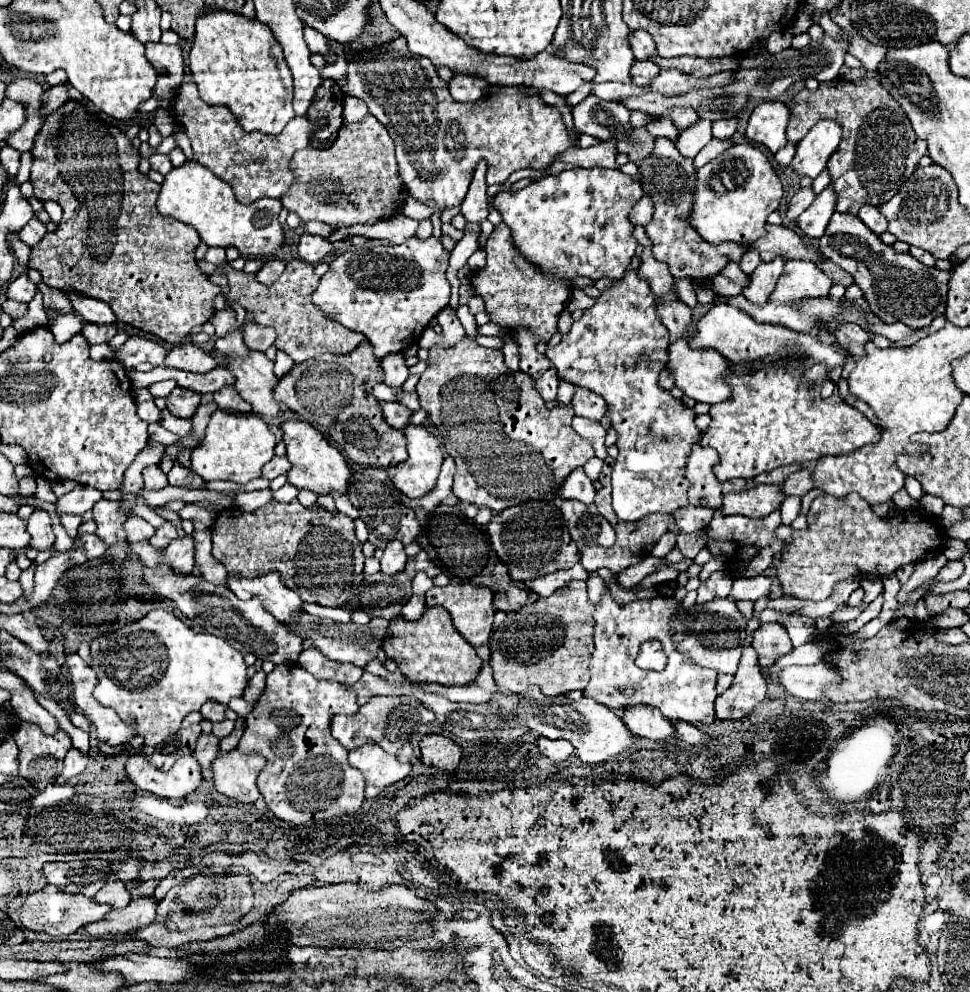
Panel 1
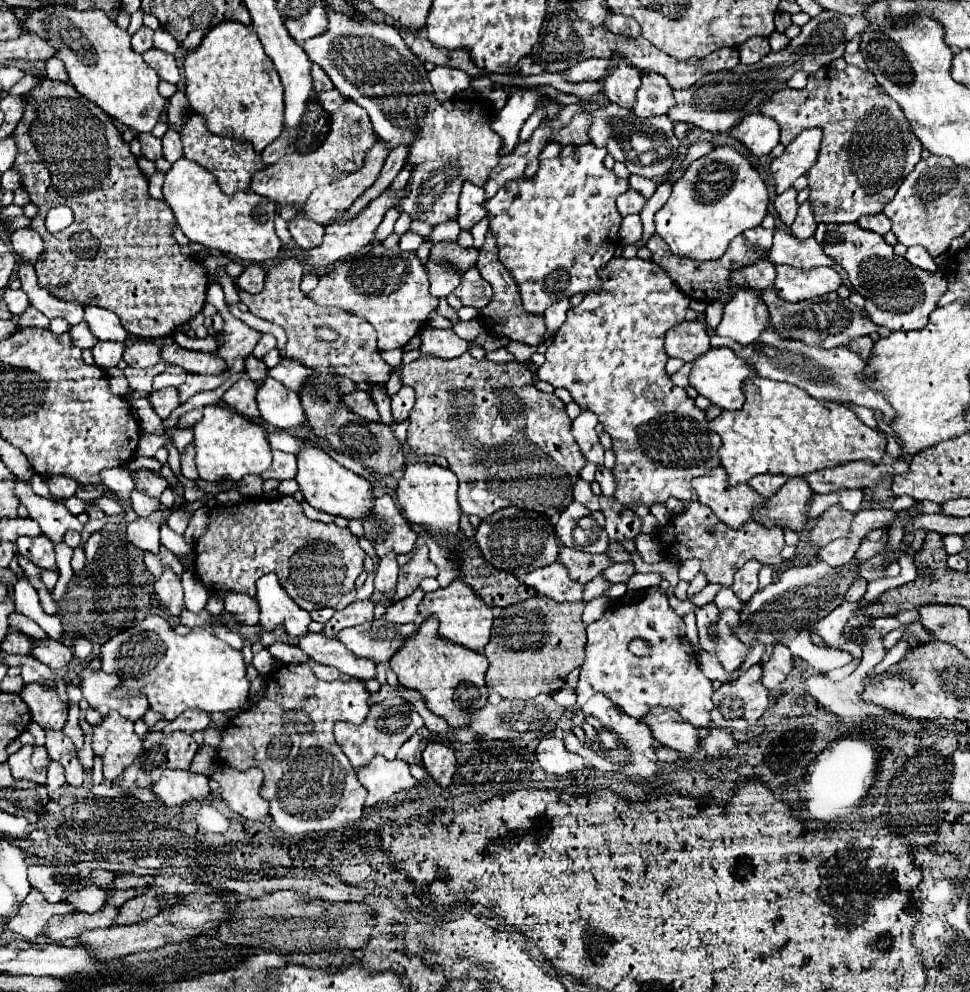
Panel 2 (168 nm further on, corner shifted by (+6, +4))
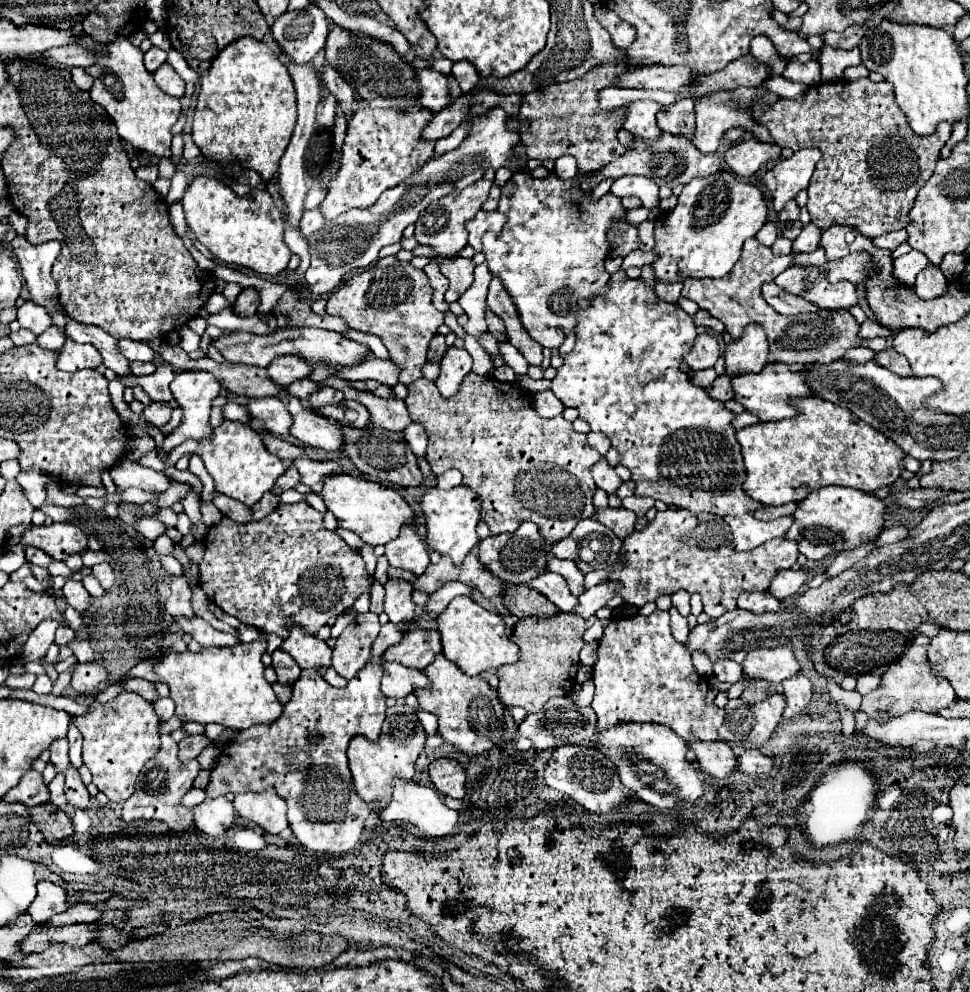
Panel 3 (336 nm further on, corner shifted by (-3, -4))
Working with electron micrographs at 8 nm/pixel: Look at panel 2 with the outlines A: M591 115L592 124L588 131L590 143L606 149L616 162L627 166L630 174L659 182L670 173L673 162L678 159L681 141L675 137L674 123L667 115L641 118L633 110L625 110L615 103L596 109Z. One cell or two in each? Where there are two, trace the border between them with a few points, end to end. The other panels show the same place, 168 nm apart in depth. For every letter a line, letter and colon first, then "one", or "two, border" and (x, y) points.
A: one

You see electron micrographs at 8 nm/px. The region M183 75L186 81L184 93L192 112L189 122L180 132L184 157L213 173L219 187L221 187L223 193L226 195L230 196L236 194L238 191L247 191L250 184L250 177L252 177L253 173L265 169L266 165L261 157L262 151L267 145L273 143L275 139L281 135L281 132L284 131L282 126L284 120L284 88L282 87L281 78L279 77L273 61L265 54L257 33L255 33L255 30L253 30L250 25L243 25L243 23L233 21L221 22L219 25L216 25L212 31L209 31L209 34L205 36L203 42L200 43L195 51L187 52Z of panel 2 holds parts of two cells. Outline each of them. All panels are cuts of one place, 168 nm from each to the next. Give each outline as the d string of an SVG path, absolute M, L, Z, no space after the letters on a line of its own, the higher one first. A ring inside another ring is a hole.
M233 21L216 25L195 51L187 52L183 75L186 81L184 93L191 112L201 115L212 135L252 143L256 153L261 154L284 131L284 88L281 78L250 25Z
M191 114L189 122L180 132L180 136L184 157L213 173L219 187L228 196L234 195L238 191L247 191L253 173L265 169L266 165L262 160L262 155L256 153L252 143L212 135L201 115Z

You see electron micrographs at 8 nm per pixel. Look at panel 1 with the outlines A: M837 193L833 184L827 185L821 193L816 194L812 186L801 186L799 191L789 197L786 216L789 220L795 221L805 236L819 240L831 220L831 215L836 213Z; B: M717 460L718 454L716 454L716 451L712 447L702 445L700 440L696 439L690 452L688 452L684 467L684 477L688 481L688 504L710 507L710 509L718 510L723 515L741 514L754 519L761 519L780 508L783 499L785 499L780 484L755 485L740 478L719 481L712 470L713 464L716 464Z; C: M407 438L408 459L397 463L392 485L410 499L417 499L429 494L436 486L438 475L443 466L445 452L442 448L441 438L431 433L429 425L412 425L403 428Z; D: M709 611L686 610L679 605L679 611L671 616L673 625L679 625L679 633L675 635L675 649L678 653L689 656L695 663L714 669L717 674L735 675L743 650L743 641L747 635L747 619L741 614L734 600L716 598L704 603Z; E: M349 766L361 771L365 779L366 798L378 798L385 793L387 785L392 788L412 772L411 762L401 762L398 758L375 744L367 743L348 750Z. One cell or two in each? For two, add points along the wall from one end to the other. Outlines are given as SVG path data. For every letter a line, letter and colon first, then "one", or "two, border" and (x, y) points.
A: two, border (816, 194), (807, 208), (796, 221)
B: two, border (749, 482), (744, 488), (729, 492), (721, 500), (718, 509)
C: one
D: one
E: one

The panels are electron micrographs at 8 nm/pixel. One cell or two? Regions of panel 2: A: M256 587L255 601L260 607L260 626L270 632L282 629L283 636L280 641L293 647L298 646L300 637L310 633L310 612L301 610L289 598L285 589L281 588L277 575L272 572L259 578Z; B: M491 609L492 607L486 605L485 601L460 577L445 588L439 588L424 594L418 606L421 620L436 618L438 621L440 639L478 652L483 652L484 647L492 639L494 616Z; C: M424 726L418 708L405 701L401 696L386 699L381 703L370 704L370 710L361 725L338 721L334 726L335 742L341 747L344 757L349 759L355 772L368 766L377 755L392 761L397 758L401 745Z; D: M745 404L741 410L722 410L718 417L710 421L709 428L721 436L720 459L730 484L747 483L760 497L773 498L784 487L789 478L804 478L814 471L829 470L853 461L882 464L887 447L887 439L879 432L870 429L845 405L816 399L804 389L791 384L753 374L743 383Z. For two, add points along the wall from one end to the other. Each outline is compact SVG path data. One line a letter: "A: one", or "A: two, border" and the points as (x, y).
A: one
B: one
C: one
D: two, border (788, 478), (782, 474), (764, 473), (756, 475), (746, 482)

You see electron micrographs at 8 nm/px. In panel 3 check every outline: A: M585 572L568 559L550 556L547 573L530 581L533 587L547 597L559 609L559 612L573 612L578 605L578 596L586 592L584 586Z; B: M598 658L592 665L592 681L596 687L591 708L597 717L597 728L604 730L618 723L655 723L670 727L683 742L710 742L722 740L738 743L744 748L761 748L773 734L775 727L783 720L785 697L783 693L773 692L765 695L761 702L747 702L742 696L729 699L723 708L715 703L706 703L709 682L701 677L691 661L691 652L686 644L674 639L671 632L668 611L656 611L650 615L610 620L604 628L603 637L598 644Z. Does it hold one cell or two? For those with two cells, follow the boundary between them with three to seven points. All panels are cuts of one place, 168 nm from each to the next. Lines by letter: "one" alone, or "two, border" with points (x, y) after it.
A: two, border (547, 572), (557, 572), (564, 579), (569, 591), (577, 597)
B: two, border (723, 708), (723, 721), (717, 730), (717, 737), (719, 739)

